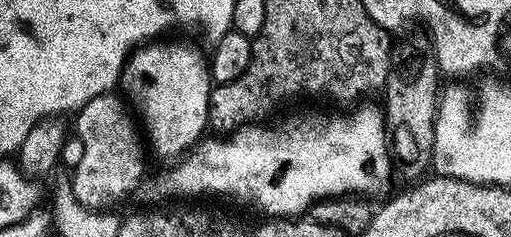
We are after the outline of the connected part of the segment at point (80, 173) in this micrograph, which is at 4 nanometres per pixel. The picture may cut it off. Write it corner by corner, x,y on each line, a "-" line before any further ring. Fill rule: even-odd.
104,94
101,96
94,96
88,104
83,105
82,108
78,109
77,115
79,116
75,120
75,132
79,135
79,140
83,143
83,153
79,156
79,165
75,168
75,177
71,180
71,186
69,186
70,191
73,195
86,207
87,209
99,210
110,202
110,200
119,200
122,196
127,195
129,192
133,191
135,187
139,184
139,179
143,176
143,148
145,152
145,140
141,135
140,125
137,123
136,117
133,115
132,109
128,107
126,103
118,95
115,94

